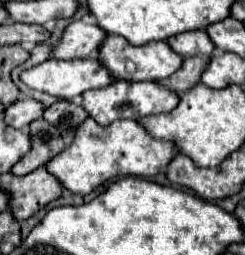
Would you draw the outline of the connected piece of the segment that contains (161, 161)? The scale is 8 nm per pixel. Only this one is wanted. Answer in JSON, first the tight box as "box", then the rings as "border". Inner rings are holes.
{"box":[46,118,176,194],"border":[[[86,118],[82,126],[78,126],[74,142],[66,146],[56,158],[46,162],[46,170],[68,190],[74,194],[88,194],[106,180],[118,176],[154,176],[174,158],[176,148],[172,142],[154,140],[148,132],[136,124],[134,120],[118,120],[110,126],[100,126],[94,118]]]}

